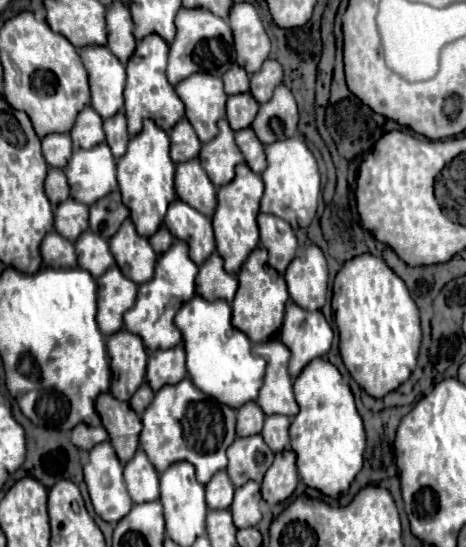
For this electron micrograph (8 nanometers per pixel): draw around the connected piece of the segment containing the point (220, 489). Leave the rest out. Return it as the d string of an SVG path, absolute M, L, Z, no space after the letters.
M224 470L216 472L210 482L204 486L206 490L206 504L212 510L222 510L222 508L230 508L232 504L232 496L234 496L234 488L232 482L228 480L228 474Z

